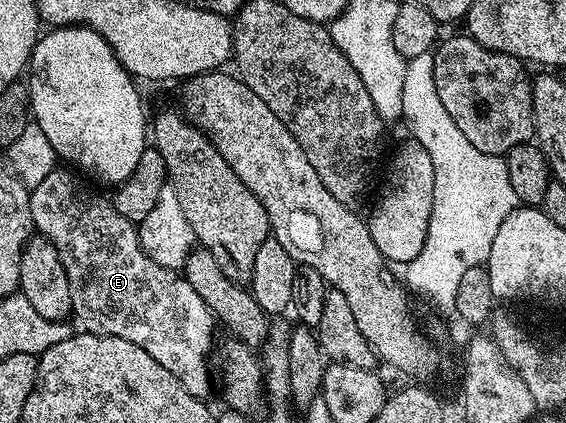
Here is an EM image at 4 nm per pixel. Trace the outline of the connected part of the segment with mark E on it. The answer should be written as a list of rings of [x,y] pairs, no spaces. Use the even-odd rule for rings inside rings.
[[[54,168],[46,176],[46,180],[42,180],[42,184],[34,187],[30,194],[30,212],[32,213],[32,225],[43,237],[49,238],[54,244],[54,248],[58,248],[58,256],[62,260],[62,268],[66,268],[66,280],[70,280],[70,300],[72,301],[72,314],[81,322],[83,329],[90,334],[109,334],[110,336],[118,336],[122,340],[130,340],[130,344],[138,344],[138,348],[142,348],[146,352],[150,352],[150,356],[154,356],[154,360],[158,360],[162,364],[162,368],[166,368],[166,372],[170,372],[180,383],[186,388],[186,392],[190,392],[195,398],[204,400],[209,396],[212,390],[212,378],[208,375],[208,362],[210,366],[210,355],[214,350],[214,341],[212,342],[212,333],[218,330],[218,323],[212,316],[212,309],[202,300],[202,296],[198,296],[198,292],[194,292],[194,288],[190,288],[190,284],[184,279],[183,273],[171,270],[170,268],[162,268],[162,264],[154,264],[154,260],[150,260],[150,256],[144,254],[144,249],[140,243],[140,232],[137,223],[126,220],[126,216],[122,216],[122,212],[118,212],[118,208],[113,206],[107,197],[99,198],[94,191],[88,186],[83,186],[77,175],[71,169]]]

